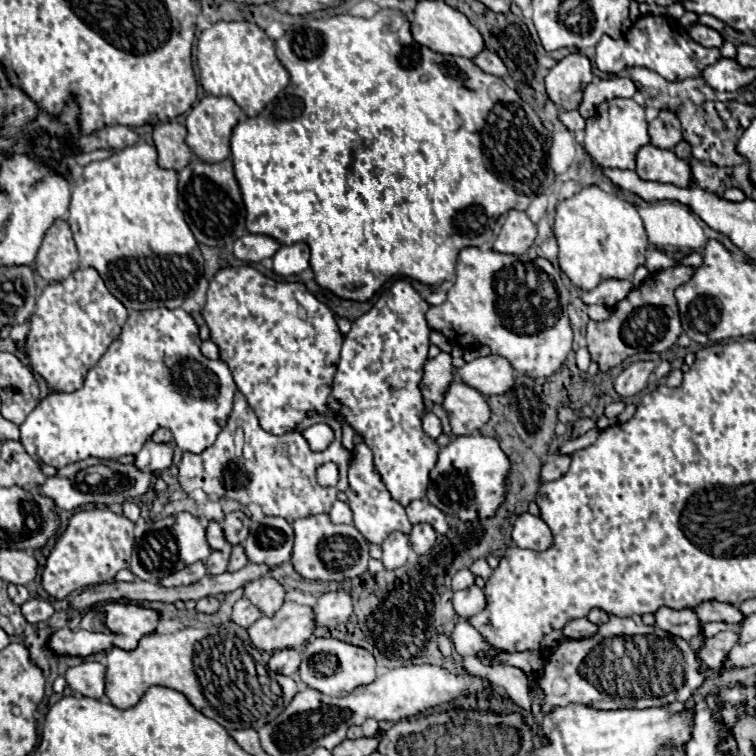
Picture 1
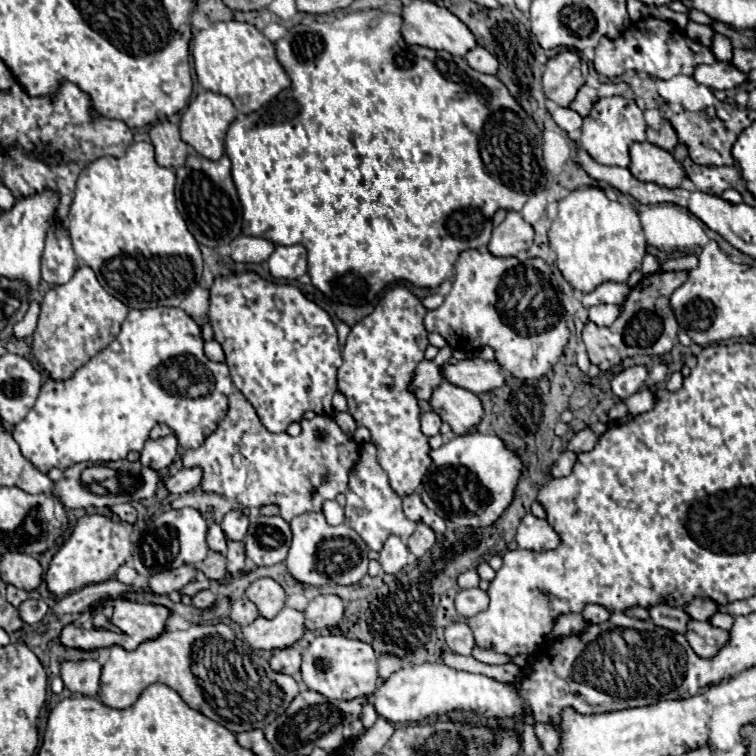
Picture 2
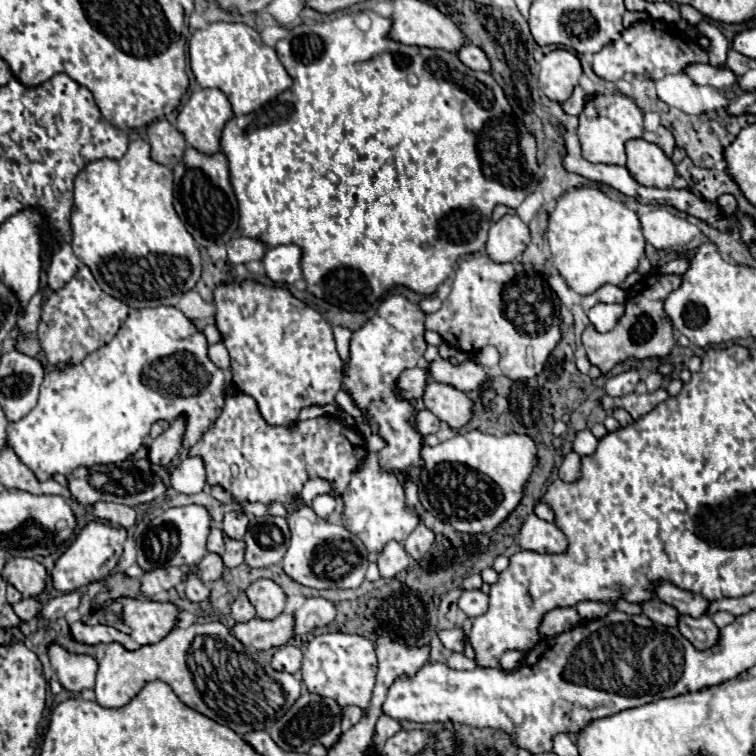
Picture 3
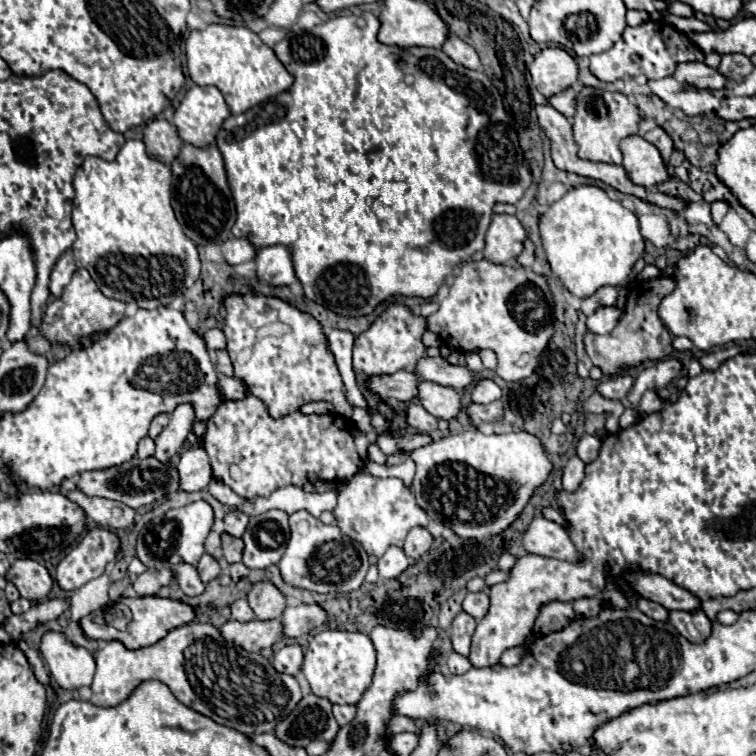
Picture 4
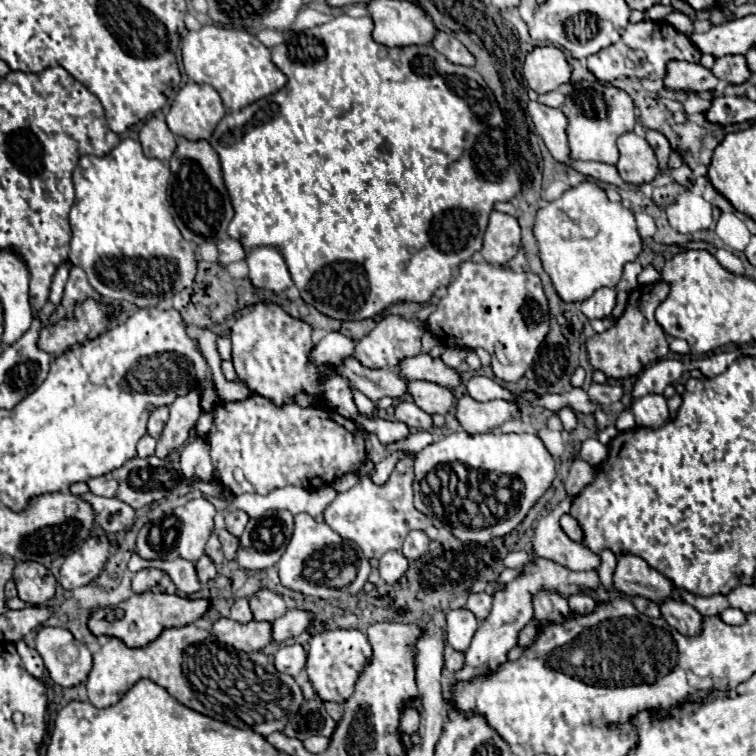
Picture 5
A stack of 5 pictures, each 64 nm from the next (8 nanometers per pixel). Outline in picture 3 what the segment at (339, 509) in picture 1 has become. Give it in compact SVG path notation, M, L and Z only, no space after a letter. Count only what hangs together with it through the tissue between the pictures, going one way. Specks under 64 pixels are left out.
M322 494L322 496L316 496L316 498L314 498L312 508L314 508L314 512L316 512L318 516L328 518L328 516L334 512L334 508L336 508L336 500L334 500L330 494Z

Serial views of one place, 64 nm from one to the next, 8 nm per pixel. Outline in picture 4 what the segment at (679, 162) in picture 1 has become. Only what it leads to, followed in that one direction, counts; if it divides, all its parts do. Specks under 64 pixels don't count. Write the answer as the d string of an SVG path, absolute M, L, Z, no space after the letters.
M628 136L620 142L624 154L624 170L628 178L644 188L660 186L670 180L666 162L662 160L658 148L646 142L642 136Z

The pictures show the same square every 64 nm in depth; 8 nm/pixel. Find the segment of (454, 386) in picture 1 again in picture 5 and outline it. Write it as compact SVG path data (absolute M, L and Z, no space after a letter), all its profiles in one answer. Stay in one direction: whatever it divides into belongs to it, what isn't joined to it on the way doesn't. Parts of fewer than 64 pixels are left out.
M414 380L408 384L408 392L414 398L414 402L428 414L446 416L456 404L456 398L450 392L450 388L444 388L444 386L432 384L432 382Z

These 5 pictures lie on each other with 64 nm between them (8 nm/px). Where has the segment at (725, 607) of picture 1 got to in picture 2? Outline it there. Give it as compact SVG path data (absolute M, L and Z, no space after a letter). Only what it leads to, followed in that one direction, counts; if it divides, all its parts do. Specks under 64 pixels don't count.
M692 600L692 604L686 604L684 610L692 616L692 620L708 622L720 608L714 600Z

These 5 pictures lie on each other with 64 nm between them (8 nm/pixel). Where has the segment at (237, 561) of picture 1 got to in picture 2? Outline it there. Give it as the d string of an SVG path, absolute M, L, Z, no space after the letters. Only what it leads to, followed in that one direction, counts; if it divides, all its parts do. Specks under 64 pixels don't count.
M228 542L228 572L234 574L234 572L240 572L244 570L244 564L246 564L246 554L244 554L244 542Z

